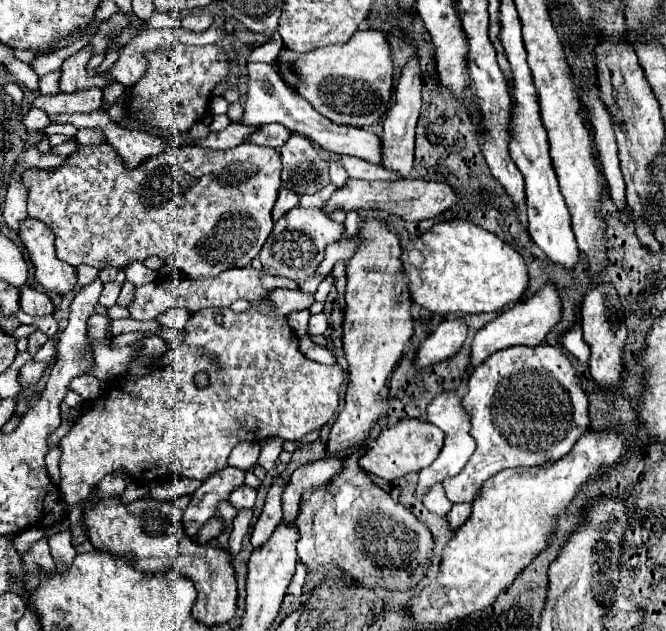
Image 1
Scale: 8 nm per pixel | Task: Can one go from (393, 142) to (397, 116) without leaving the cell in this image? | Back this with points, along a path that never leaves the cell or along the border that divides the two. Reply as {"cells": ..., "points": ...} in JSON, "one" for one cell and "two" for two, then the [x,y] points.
{"cells":"one","points":[[388,134]]}

